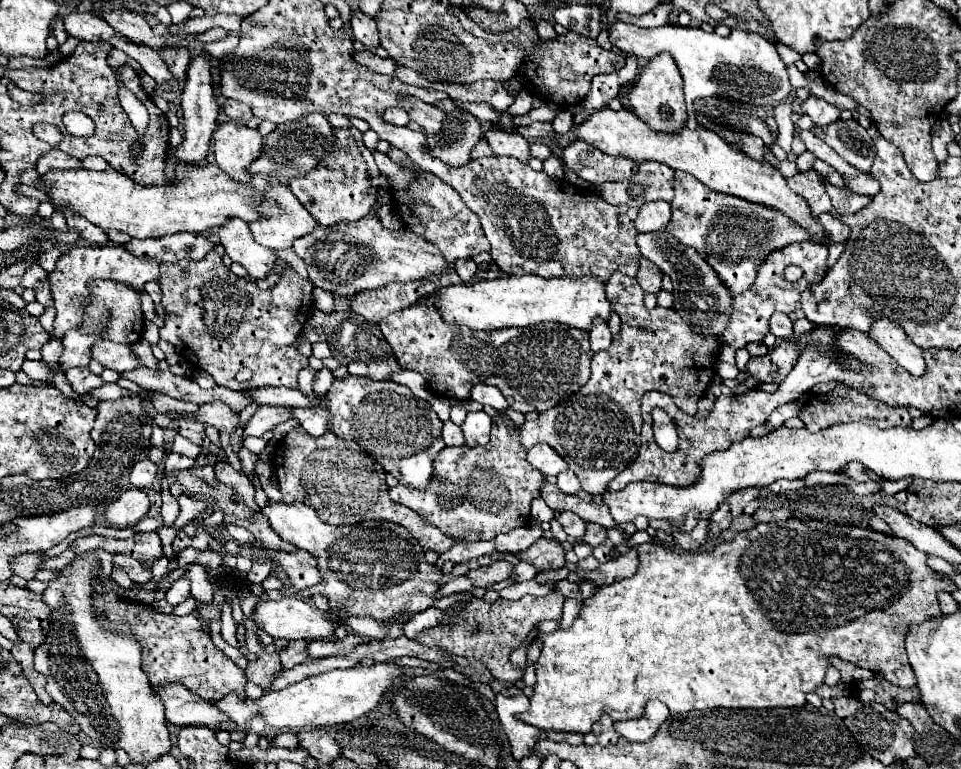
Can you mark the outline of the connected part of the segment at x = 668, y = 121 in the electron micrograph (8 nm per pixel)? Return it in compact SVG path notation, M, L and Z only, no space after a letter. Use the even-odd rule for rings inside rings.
M666 53L656 55L654 59L650 59L642 67L636 85L628 91L628 99L630 99L632 109L634 109L632 113L636 113L654 131L664 131L664 133L672 131L674 133L680 127L684 127L682 123L686 123L686 119L688 119L686 103L684 103L684 81L682 81L682 75L678 71L678 65Z

